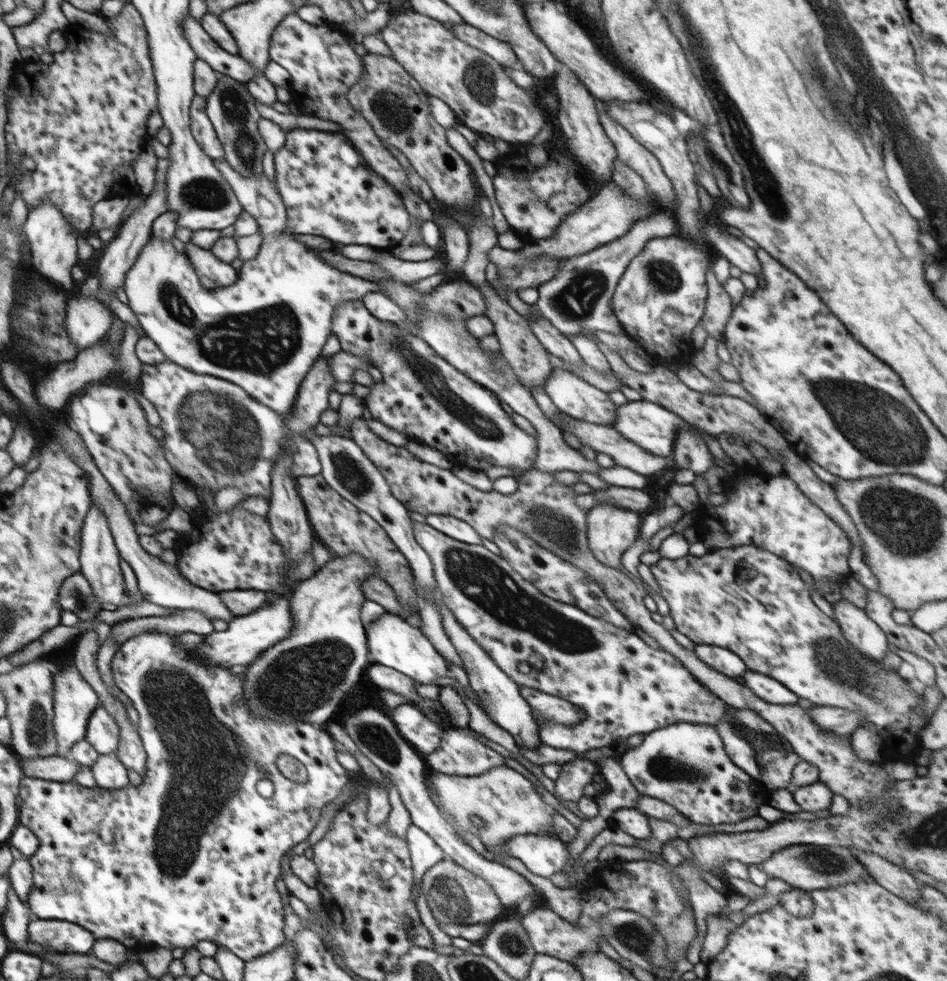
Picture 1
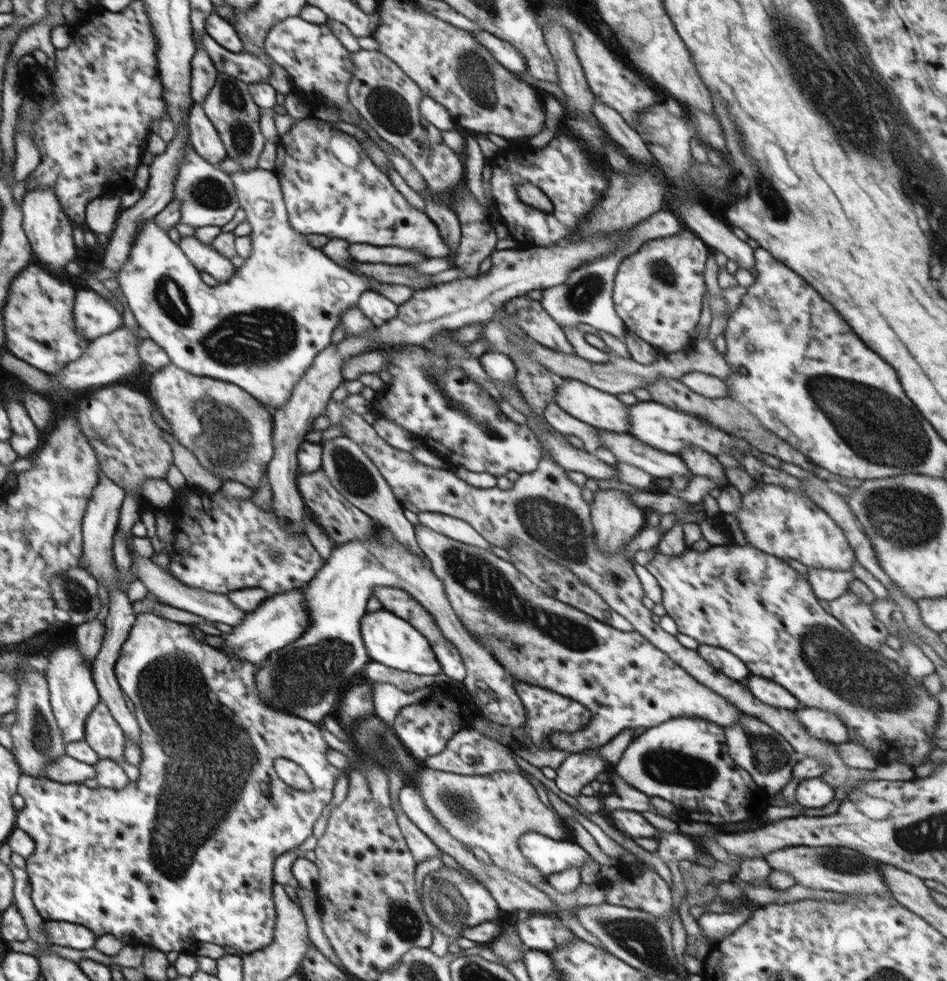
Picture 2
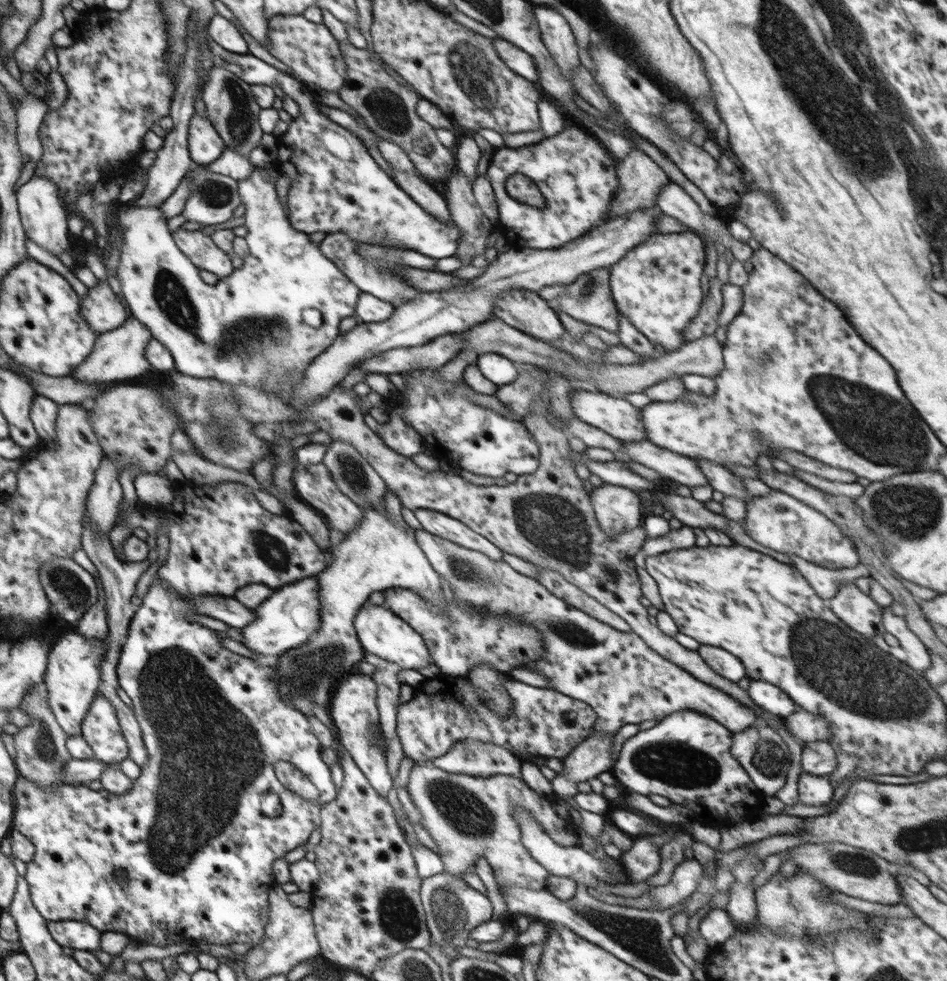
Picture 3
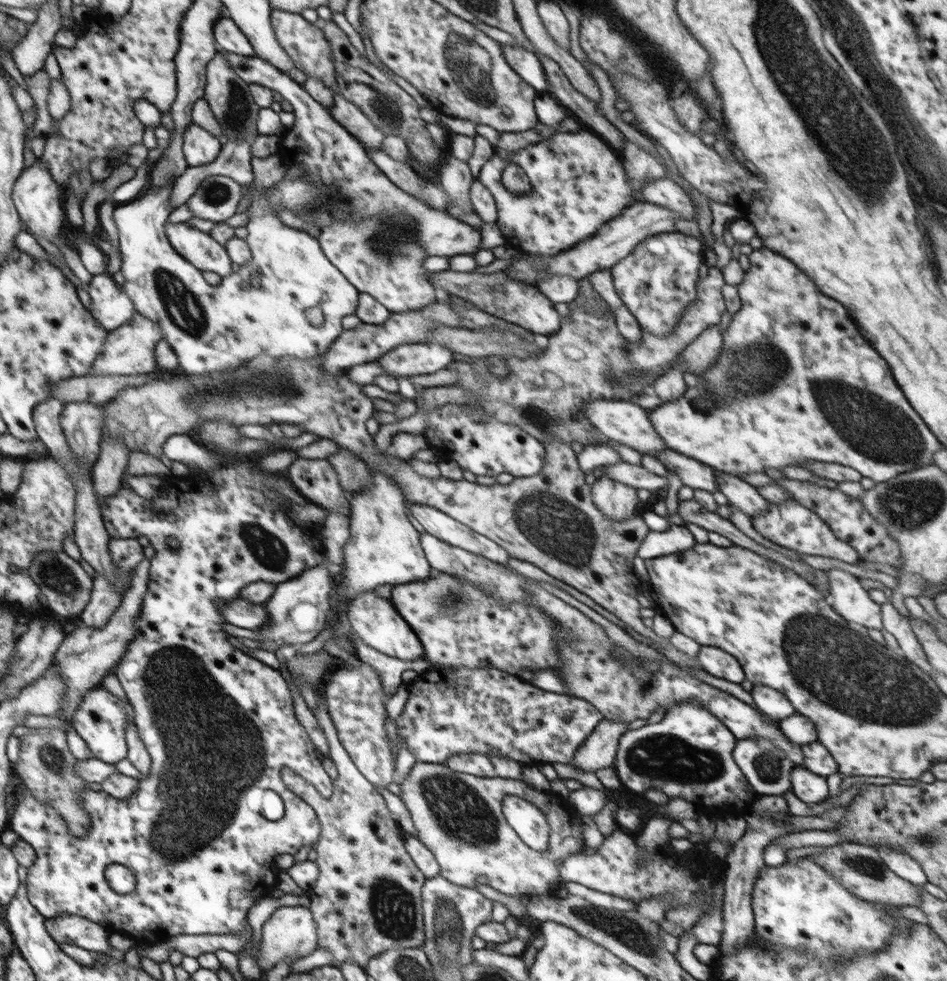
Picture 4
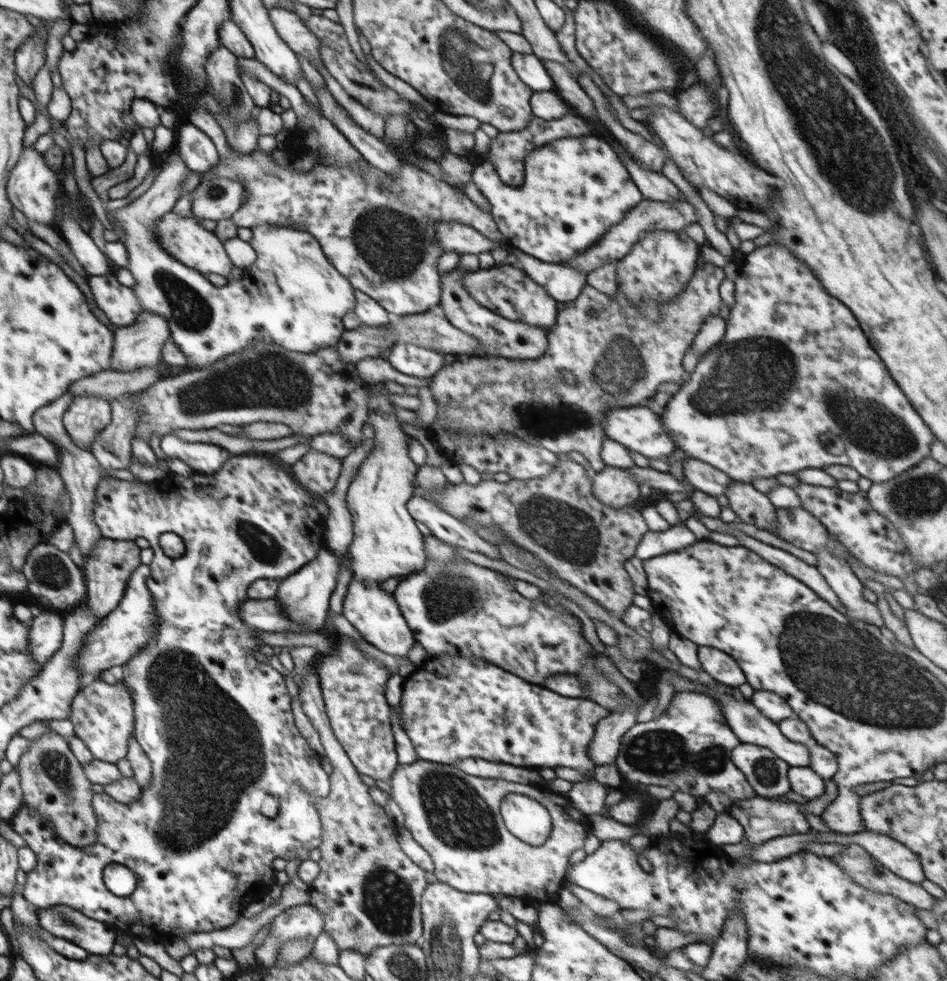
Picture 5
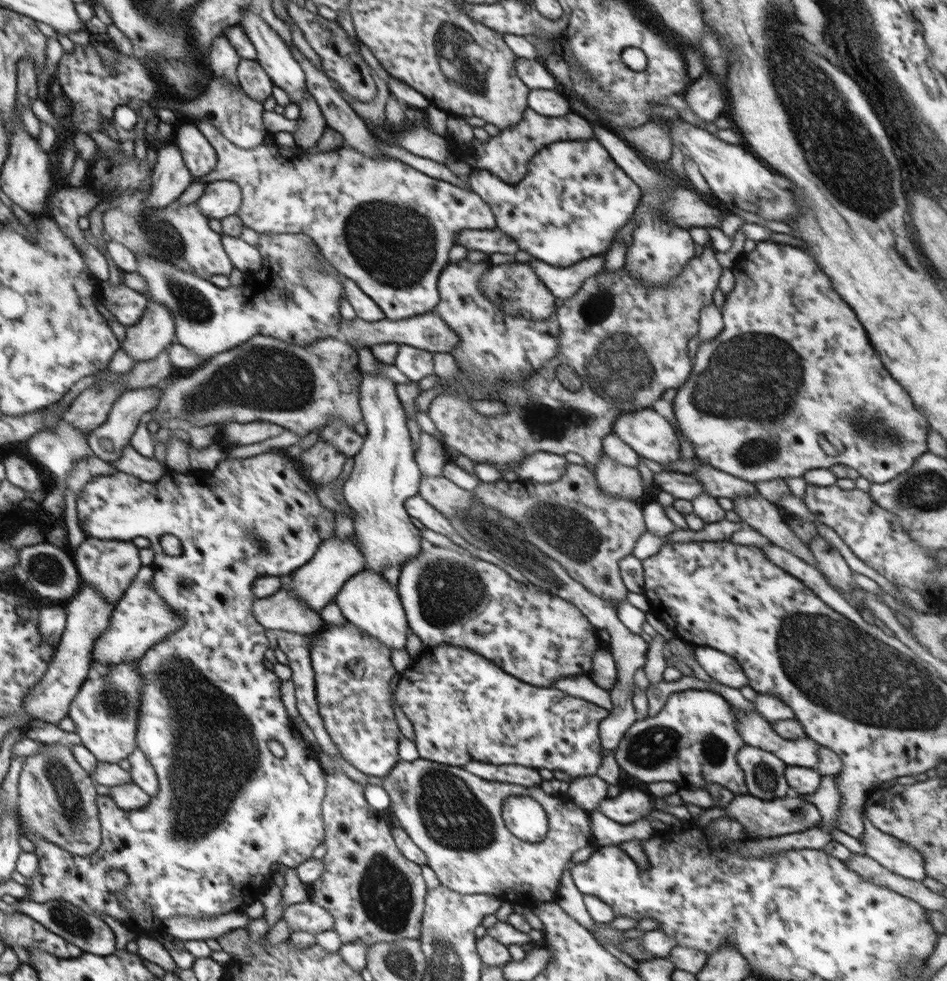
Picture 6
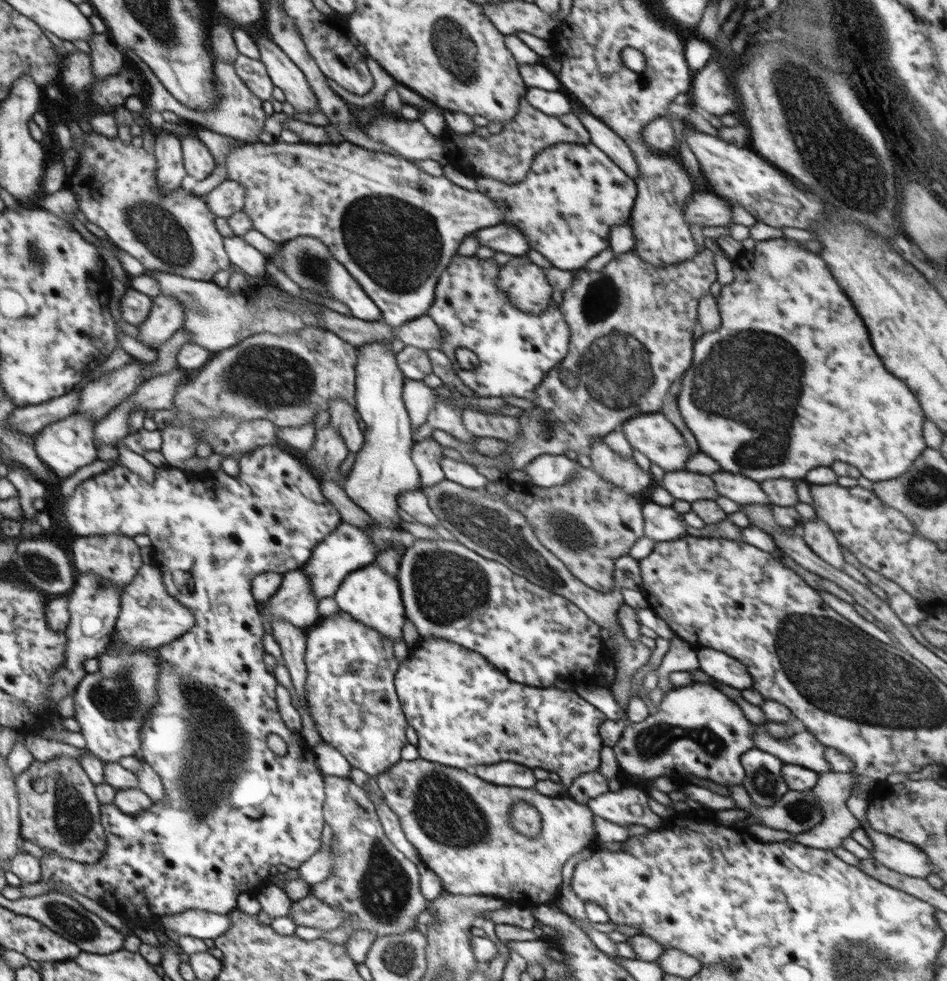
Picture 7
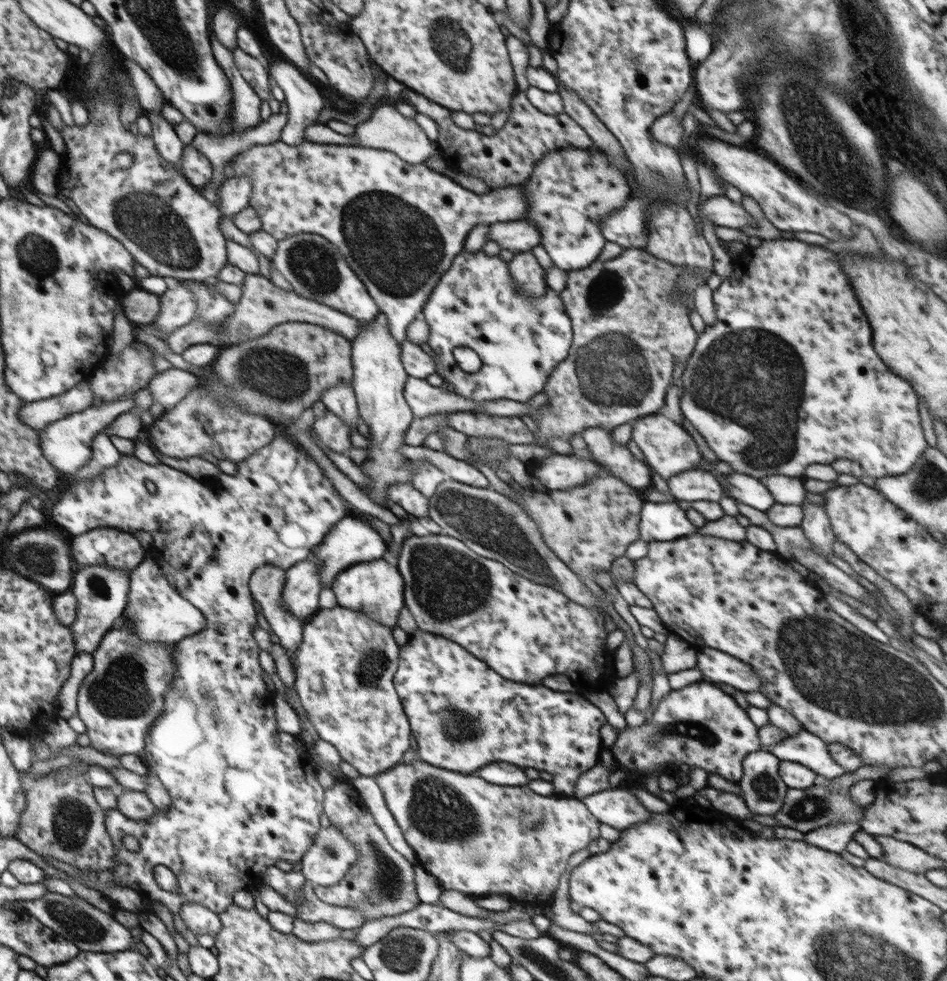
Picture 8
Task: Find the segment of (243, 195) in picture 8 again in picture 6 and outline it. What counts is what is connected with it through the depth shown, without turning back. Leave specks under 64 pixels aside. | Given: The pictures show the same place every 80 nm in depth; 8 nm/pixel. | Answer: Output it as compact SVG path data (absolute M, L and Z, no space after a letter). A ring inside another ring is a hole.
M213 181L195 203L208 219L227 218L238 213L243 204L241 187L236 182Z

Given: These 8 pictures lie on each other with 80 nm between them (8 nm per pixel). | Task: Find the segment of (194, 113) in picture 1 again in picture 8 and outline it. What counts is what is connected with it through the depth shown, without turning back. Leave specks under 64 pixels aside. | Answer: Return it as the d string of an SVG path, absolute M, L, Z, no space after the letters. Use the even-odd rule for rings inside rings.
M192 143L183 148L180 168L188 182L199 191L211 182L214 172L211 162Z

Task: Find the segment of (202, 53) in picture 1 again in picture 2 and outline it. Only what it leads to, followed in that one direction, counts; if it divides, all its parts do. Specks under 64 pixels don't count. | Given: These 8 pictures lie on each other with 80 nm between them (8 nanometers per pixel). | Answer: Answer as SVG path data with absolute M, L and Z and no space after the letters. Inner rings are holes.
M208 33L199 38L199 43L212 59L218 72L229 74L246 84L267 82L271 75L270 66L248 53L235 53L220 46Z

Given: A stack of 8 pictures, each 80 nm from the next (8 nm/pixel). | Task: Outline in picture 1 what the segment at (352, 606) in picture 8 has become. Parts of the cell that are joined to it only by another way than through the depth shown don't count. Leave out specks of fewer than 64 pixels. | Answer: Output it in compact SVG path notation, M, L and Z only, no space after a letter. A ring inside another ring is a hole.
M385 613L365 627L370 658L374 664L393 668L414 681L420 686L432 686L443 676L450 675L448 661L444 659L433 647L433 644L422 634L422 631L402 616L394 613Z

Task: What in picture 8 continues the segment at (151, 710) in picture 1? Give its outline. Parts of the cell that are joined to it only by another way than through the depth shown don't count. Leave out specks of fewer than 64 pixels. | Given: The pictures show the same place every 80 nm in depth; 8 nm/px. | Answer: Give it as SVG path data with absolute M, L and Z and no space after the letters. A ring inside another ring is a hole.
M278 433L272 442L263 447L256 454L252 454L250 458L238 462L235 467L225 467L216 476L216 485L214 487L212 483L204 483L199 478L192 478L189 474L168 466L165 460L152 466L140 461L135 456L124 455L121 456L117 464L110 468L105 468L93 480L70 484L62 494L62 498L52 508L52 518L66 532L70 532L72 536L84 534L99 527L118 529L130 533L137 530L149 532L153 540L150 548L152 550L152 558L155 559L157 565L161 568L161 572L168 579L168 582L182 595L182 598L185 598L200 610L207 622L207 625L201 631L185 636L182 640L175 643L174 667L176 667L176 673L174 673L174 680L172 680L172 686L170 686L170 690L168 690L164 700L164 712L150 726L145 737L145 747L141 753L148 773L155 774L166 790L168 790L168 793L170 793L172 805L165 811L156 809L154 816L147 821L127 820L118 809L106 809L105 825L115 848L117 858L115 862L117 862L117 865L113 869L103 871L80 871L87 878L85 886L88 888L120 886L135 890L144 899L143 903L146 904L146 910L150 910L154 902L161 902L168 907L170 912L174 913L179 912L180 907L185 902L195 902L205 906L212 912L224 912L233 904L232 894L236 890L250 890L252 887L261 885L262 876L266 869L276 864L278 860L286 860L286 862L293 865L296 862L300 862L306 851L310 850L310 847L314 844L318 831L321 829L320 814L323 812L325 790L318 782L318 767L312 763L308 750L305 744L302 743L301 738L281 732L276 723L274 698L266 689L265 671L262 670L258 659L261 649L252 635L252 629L258 626L258 623L256 621L256 608L249 589L249 580L253 572L265 564L278 566L287 571L297 562L311 558L316 546L321 544L323 538L332 530L333 526L348 513L346 513L347 509L344 507L342 499L340 499L341 495L339 492L334 489L332 483L322 473L322 469L318 467L316 461L311 459L310 453L306 449L302 449L299 442L293 440L289 435ZM123 836L134 836L138 840L140 850L136 852L126 849L122 843ZM156 866L166 866L174 873L181 895L177 896L174 893L163 890L158 885L153 873Z

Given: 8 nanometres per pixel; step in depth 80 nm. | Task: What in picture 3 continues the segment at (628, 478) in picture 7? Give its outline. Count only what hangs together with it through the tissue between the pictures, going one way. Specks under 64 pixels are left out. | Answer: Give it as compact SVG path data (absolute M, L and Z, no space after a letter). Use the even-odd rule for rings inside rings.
M604 483L595 487L590 495L598 524L608 536L616 536L641 524L641 499L632 489Z

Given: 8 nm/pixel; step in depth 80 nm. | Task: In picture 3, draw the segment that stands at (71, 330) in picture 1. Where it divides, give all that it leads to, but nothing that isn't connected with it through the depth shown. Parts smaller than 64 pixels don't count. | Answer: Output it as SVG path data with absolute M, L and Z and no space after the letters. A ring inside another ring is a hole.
M99 280L81 298L81 312L84 322L98 334L123 326L129 318L110 285Z

